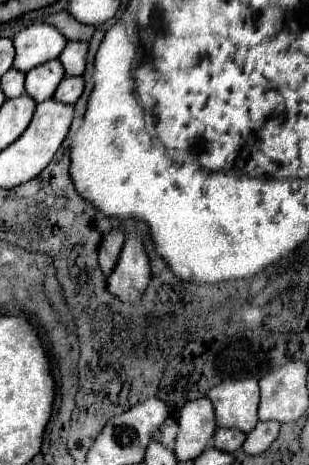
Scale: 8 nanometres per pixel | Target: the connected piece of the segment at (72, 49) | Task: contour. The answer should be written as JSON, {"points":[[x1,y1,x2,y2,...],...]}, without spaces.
{"points":[[67,42,63,54,59,54,59,62,65,68,65,76,81,76,85,70,87,42]]}

